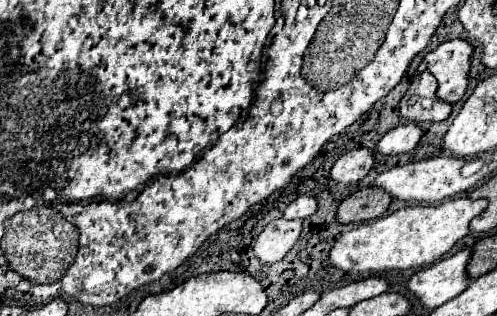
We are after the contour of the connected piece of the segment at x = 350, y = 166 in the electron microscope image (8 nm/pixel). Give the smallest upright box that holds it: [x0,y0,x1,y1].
[330,149,374,183]

